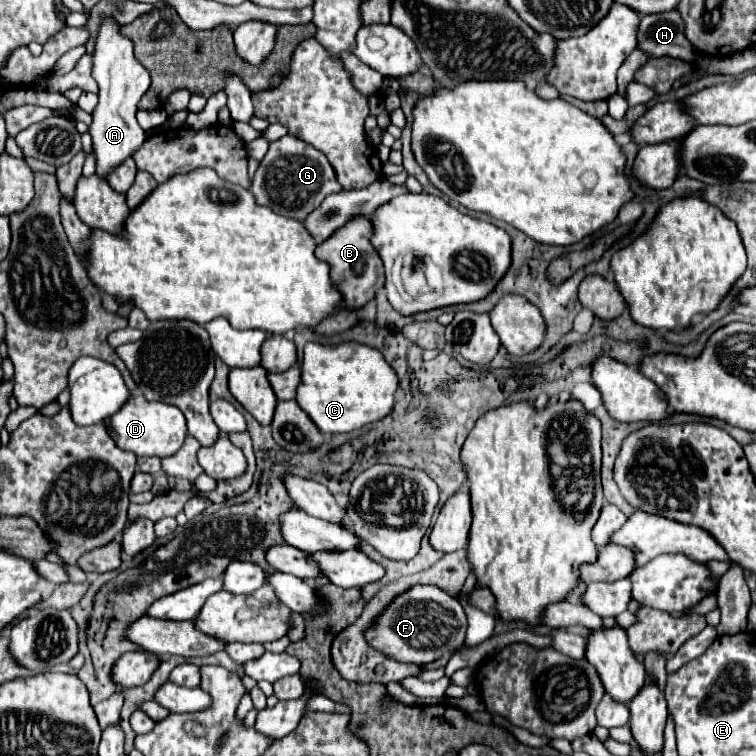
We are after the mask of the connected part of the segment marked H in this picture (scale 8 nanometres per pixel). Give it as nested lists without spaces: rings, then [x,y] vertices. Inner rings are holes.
[[[675,9],[643,15],[637,29],[637,47],[651,59],[671,57],[693,61],[697,57],[695,49],[685,37],[685,23]]]

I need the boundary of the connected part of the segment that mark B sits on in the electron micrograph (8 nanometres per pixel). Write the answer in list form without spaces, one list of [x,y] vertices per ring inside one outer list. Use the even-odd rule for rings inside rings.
[[[359,215],[345,223],[345,227],[337,229],[327,241],[323,241],[317,247],[317,257],[325,259],[331,265],[333,283],[343,293],[347,309],[363,307],[367,301],[375,297],[375,293],[385,283],[385,273],[381,271],[381,257],[377,255],[377,249],[371,245],[371,233],[373,233],[371,217]]]

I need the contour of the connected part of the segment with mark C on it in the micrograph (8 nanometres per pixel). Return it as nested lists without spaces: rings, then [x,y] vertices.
[[[307,343],[295,401],[319,431],[349,433],[389,415],[397,387],[397,373],[373,347],[359,343],[343,343],[339,347]]]

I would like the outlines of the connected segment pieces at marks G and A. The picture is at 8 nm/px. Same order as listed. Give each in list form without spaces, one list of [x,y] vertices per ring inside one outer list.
[[[285,135],[269,145],[269,151],[263,157],[263,161],[253,177],[251,193],[255,195],[257,203],[271,207],[275,213],[289,217],[289,219],[303,221],[305,215],[309,215],[309,211],[317,209],[327,195],[337,193],[341,189],[343,187],[337,183],[331,163],[327,161],[327,157],[321,151],[317,151],[313,145],[301,141],[293,135]]]
[[[105,19],[99,31],[93,53],[93,79],[99,85],[99,105],[93,111],[89,133],[93,139],[93,155],[97,159],[95,175],[107,179],[125,159],[133,157],[133,151],[137,151],[137,147],[147,139],[135,119],[135,113],[139,99],[151,83],[149,71],[133,55],[133,43],[119,33],[119,25],[113,19]]]

